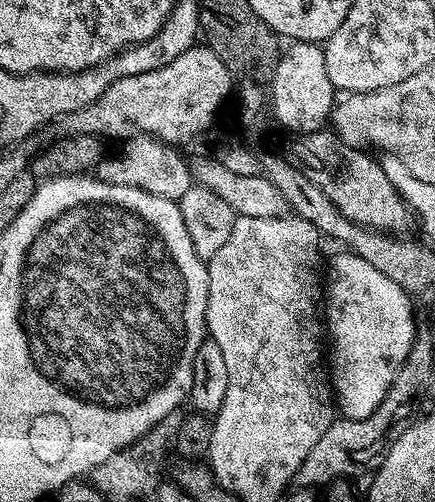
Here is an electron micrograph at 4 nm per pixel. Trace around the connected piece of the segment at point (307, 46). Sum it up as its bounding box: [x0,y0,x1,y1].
[271,41,335,134]

